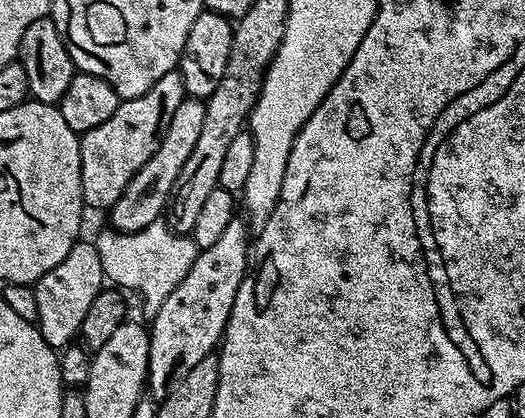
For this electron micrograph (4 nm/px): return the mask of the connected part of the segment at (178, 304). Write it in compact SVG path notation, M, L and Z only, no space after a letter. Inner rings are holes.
M235 216L212 248L199 250L192 268L188 268L188 276L184 276L184 280L176 284L176 292L160 304L160 312L152 315L151 322L154 323L148 326L150 351L146 373L149 397L155 400L168 397L176 384L180 384L180 380L200 364L200 360L211 357L221 343L230 319L230 309L232 304L236 304L236 292L248 277L246 234L247 223Z

